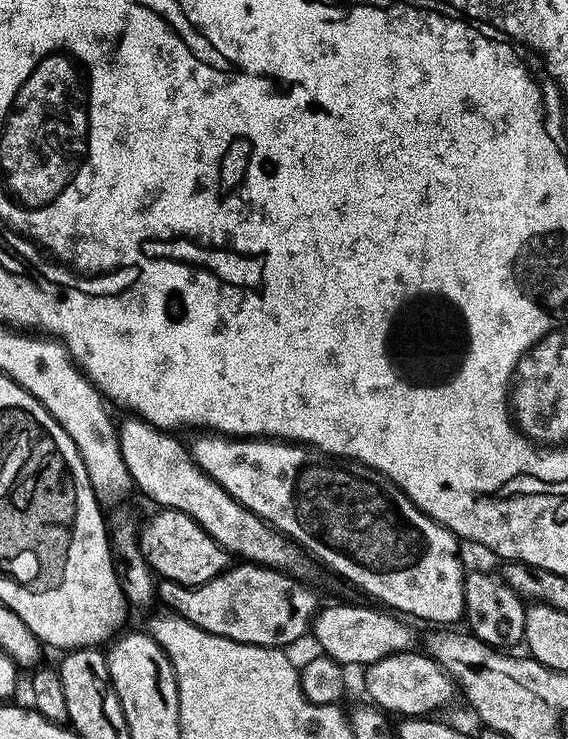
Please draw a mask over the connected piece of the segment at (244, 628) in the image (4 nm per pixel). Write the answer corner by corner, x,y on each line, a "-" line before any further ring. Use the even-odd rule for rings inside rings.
240,562
197,588
183,588
174,581
165,580
162,600
164,596
164,604
168,607
165,609
198,626
198,630
206,634
255,648
284,650
313,631
314,621
322,608
316,590
272,568

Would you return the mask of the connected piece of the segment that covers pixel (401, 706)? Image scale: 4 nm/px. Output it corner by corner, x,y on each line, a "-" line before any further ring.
413,650
400,656
388,656
367,669
371,703
377,704
383,712
397,712
400,718
428,718
458,696
457,685
445,672
444,667
436,663
431,656
419,656
418,652

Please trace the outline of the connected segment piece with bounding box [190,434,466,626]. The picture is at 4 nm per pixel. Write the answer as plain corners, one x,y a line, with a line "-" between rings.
219,434
201,436
204,436
201,440
190,444
196,465
214,478
226,494
246,506
246,510
258,514
258,518
265,520
271,528
289,536
325,569
333,568
342,579
373,596
377,605
401,617
413,616
432,624
428,626
456,626
459,620
461,623
465,619
466,571
460,561
461,541
448,528
443,528
418,510
407,494
382,473
367,468
365,464
357,464
355,460
326,456
307,446
267,438
246,440

